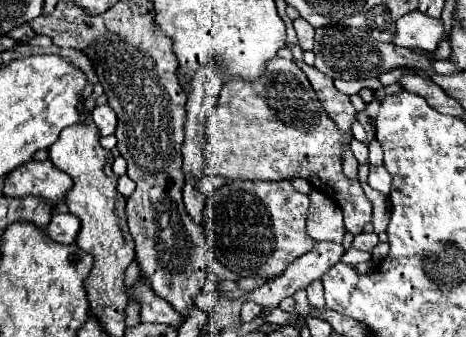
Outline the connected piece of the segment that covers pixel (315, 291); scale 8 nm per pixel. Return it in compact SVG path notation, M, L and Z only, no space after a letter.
M311 282L307 288L307 296L309 296L309 302L311 304L323 304L325 300L323 300L323 286L321 286L321 282Z

